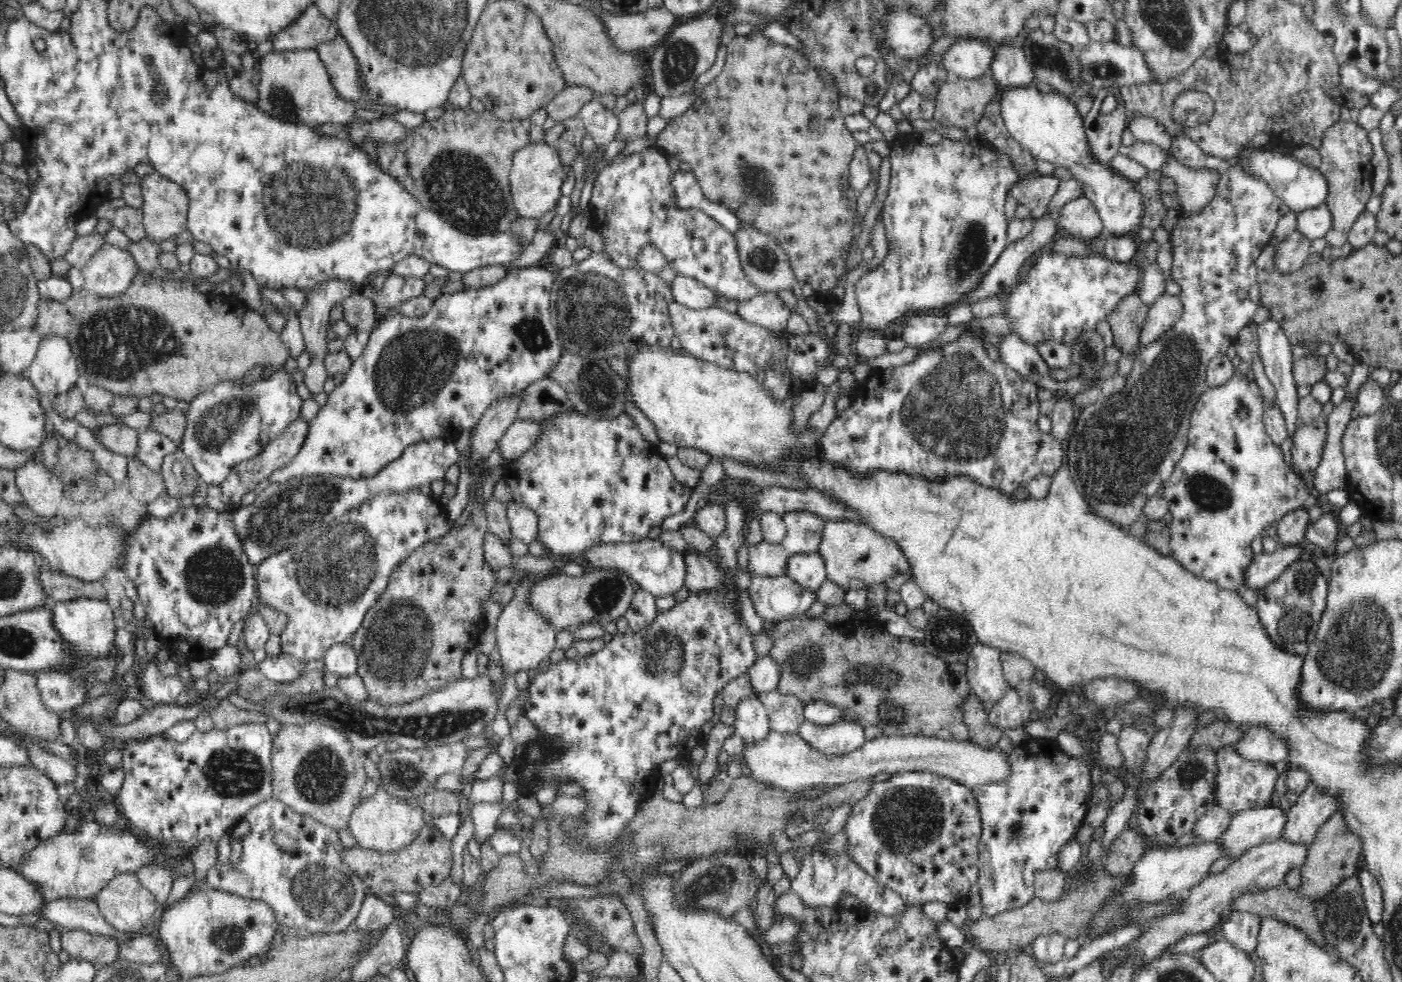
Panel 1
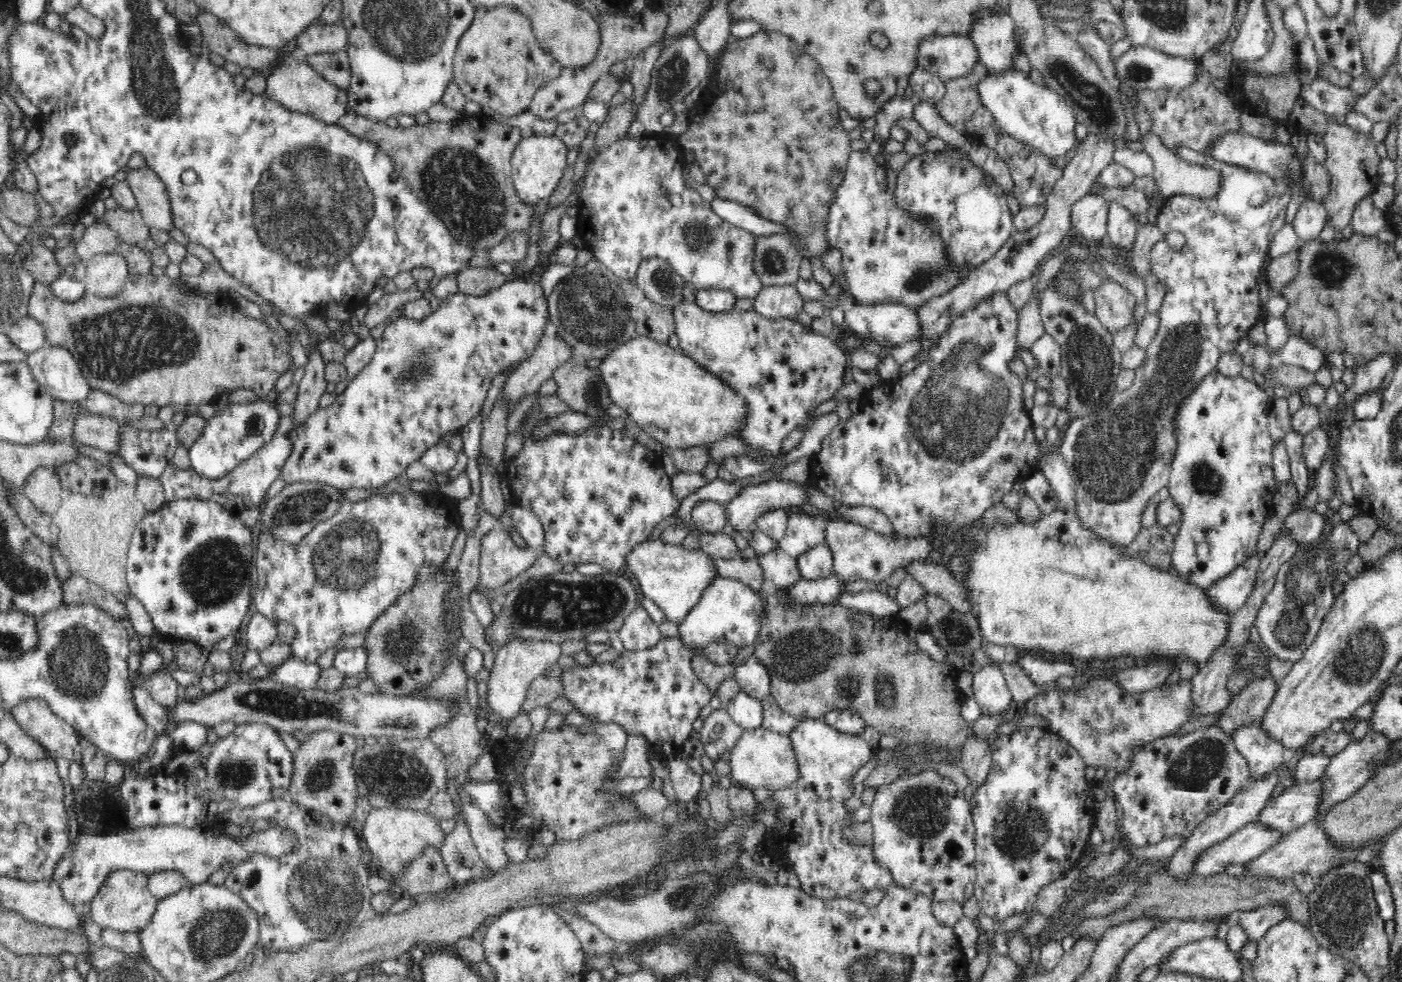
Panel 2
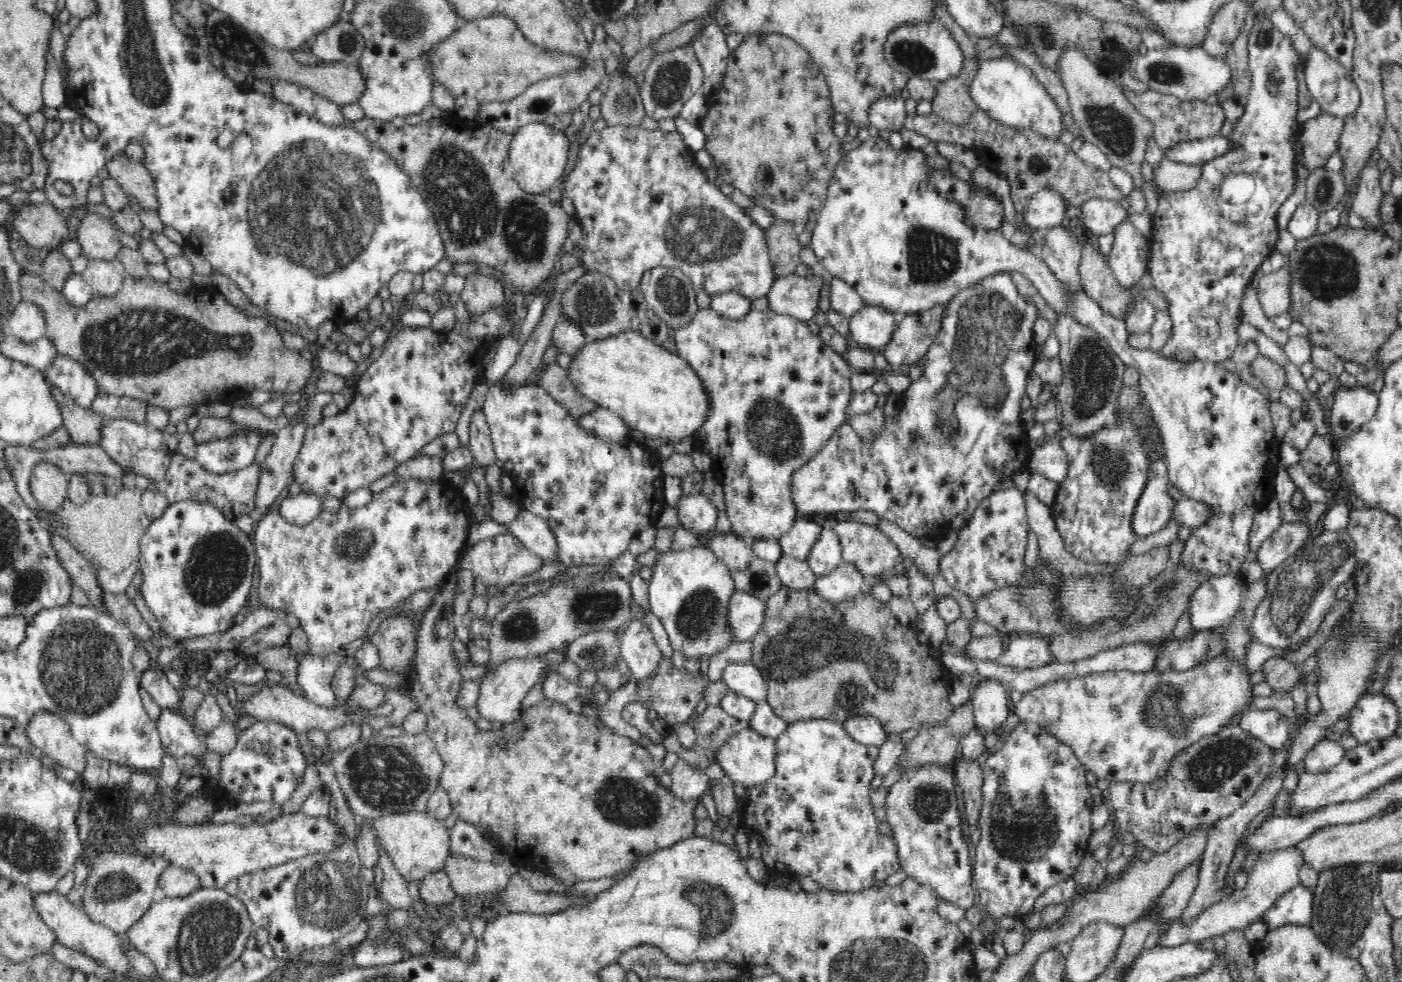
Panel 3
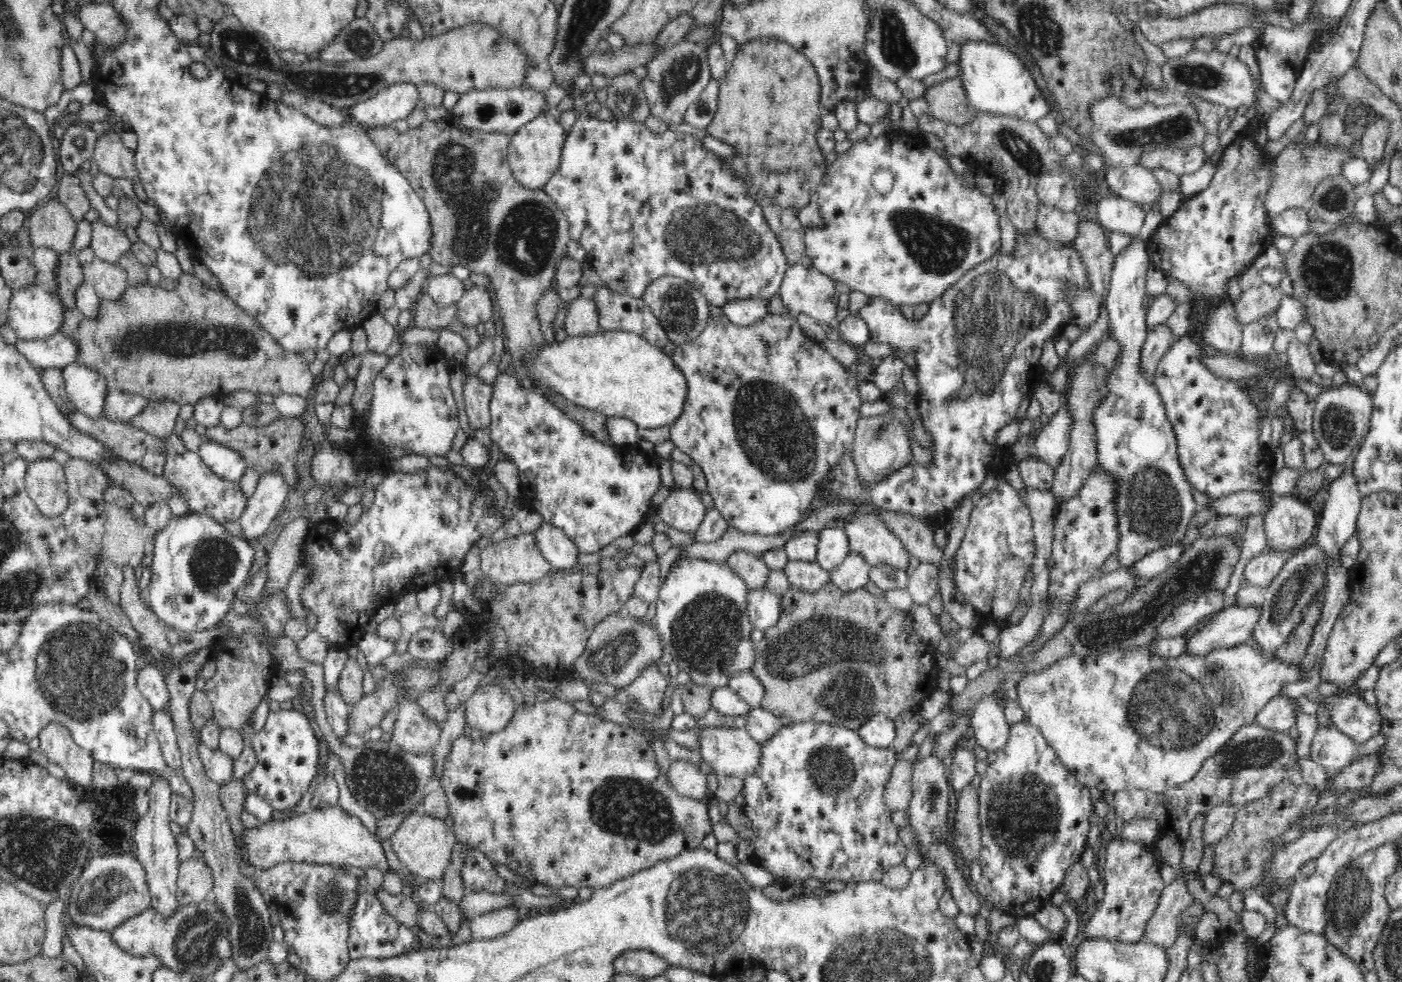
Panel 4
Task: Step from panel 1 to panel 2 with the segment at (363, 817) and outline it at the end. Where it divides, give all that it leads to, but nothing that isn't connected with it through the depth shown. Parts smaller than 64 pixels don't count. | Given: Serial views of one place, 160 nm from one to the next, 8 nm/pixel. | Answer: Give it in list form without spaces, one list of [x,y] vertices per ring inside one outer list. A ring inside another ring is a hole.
[[[398,807],[373,808],[358,833],[365,850],[377,860],[384,873],[392,876],[402,874],[404,866],[418,858],[428,845],[440,852],[447,835],[430,811]]]

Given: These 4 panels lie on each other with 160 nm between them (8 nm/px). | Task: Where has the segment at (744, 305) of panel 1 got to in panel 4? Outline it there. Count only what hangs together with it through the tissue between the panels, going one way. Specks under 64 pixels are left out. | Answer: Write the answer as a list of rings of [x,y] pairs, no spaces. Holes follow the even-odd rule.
[[[788,265],[778,292],[793,315],[806,314],[827,325],[837,316],[839,298],[836,281],[815,267]]]

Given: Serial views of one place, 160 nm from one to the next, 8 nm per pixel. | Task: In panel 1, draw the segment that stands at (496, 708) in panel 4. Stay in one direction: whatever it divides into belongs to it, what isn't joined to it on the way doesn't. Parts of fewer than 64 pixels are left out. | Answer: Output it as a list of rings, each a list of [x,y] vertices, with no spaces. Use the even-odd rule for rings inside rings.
[[[518,585],[512,600],[503,608],[493,627],[493,630],[496,631],[504,679],[506,676],[515,678],[515,674],[520,671],[533,672],[538,664],[548,659],[550,653],[557,647],[554,627],[530,607],[528,598],[530,598],[530,585]]]

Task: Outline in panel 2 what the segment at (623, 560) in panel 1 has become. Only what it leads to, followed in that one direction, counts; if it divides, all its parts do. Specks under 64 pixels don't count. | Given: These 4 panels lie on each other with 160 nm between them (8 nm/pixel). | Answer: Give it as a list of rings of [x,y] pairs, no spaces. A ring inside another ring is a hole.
[[[660,538],[637,544],[627,553],[625,562],[624,570],[634,576],[637,591],[655,602],[663,612],[664,620],[678,628],[718,576],[713,558],[699,547],[684,549],[681,545],[663,543]]]

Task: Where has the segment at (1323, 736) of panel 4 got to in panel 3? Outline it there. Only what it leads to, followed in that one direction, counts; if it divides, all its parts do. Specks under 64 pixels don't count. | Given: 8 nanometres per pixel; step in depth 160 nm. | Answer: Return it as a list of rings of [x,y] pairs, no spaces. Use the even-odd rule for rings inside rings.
[[[1324,739],[1308,752],[1304,760],[1306,772],[1312,774],[1328,772],[1337,766],[1345,756],[1346,750],[1343,748],[1341,740],[1337,742]]]

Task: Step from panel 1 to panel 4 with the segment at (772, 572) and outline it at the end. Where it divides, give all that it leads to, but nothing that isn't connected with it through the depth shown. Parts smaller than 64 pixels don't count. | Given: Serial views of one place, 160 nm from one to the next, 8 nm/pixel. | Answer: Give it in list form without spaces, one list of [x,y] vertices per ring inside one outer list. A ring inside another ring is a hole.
[[[788,561],[783,568],[792,587],[802,591],[817,591],[831,583],[830,571],[822,568],[818,562]]]

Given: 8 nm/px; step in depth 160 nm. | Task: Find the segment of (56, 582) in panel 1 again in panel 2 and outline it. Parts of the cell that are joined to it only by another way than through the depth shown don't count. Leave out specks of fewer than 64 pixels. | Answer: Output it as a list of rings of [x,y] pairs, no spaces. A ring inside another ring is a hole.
[[[73,572],[61,585],[63,600],[68,605],[92,603],[102,610],[113,613],[117,619],[128,617],[125,603],[119,602],[115,596],[104,591],[99,585],[89,582],[85,576]]]

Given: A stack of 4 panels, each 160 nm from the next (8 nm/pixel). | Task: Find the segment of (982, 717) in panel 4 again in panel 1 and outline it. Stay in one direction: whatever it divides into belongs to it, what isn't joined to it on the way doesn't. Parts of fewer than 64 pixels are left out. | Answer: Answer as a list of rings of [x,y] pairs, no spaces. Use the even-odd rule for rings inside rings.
[[[978,643],[968,655],[966,676],[980,702],[995,705],[1010,690],[1001,665],[1001,651]]]

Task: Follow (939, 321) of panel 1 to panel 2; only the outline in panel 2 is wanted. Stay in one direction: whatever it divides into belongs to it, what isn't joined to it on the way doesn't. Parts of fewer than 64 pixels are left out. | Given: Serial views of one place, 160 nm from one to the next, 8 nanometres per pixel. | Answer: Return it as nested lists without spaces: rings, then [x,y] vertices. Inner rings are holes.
[[[883,303],[878,305],[854,305],[845,312],[844,327],[852,330],[852,334],[861,343],[874,340],[887,346],[900,342],[916,341],[921,329],[918,324],[917,310],[906,308],[902,304]]]

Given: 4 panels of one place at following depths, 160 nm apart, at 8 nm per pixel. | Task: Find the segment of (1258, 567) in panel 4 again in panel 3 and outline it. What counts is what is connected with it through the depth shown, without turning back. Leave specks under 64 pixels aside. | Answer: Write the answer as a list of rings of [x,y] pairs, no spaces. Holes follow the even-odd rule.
[[[1281,525],[1270,538],[1263,541],[1256,553],[1256,561],[1262,569],[1262,576],[1269,576],[1287,556],[1292,556],[1311,538],[1310,527]]]

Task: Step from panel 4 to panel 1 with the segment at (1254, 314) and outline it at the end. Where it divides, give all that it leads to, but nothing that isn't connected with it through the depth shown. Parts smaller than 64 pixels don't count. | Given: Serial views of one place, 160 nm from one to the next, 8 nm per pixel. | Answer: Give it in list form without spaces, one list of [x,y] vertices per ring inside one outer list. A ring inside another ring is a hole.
[[[1299,231],[1290,234],[1273,249],[1275,268],[1287,274],[1303,268],[1309,258],[1308,249],[1311,244],[1309,238],[1303,236]]]

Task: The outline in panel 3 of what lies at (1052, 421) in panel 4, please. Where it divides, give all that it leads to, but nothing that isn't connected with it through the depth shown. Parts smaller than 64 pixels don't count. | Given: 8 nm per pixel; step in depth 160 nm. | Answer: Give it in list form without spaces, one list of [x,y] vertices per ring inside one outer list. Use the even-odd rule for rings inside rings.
[[[1054,436],[1046,437],[1042,445],[1031,453],[1028,463],[1033,472],[1039,472],[1058,484],[1068,474],[1067,452],[1063,450],[1060,440],[1055,440]]]

